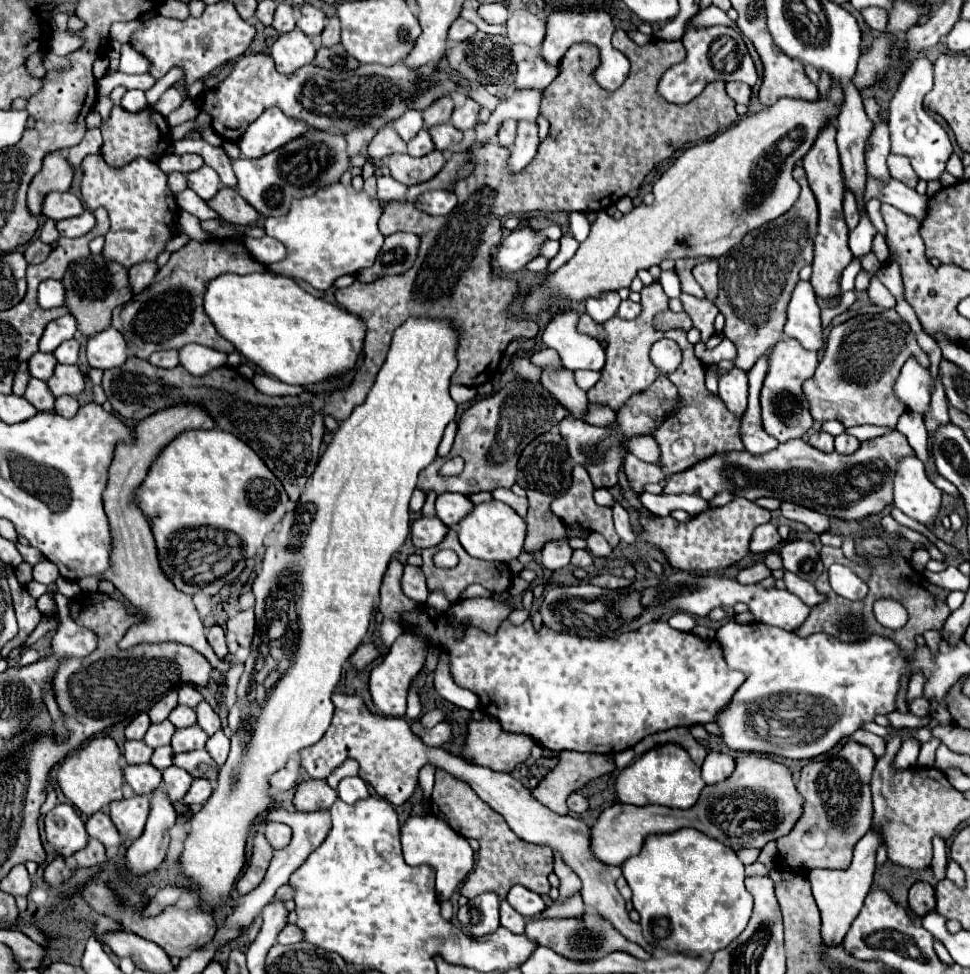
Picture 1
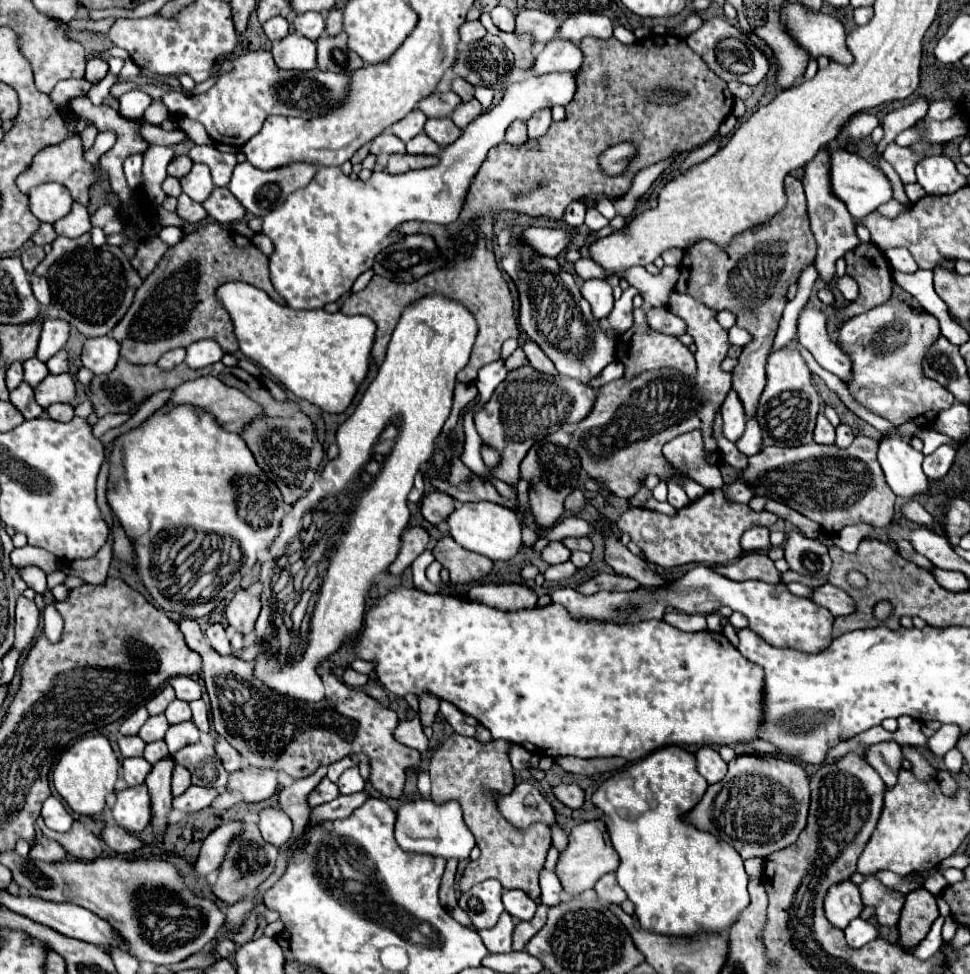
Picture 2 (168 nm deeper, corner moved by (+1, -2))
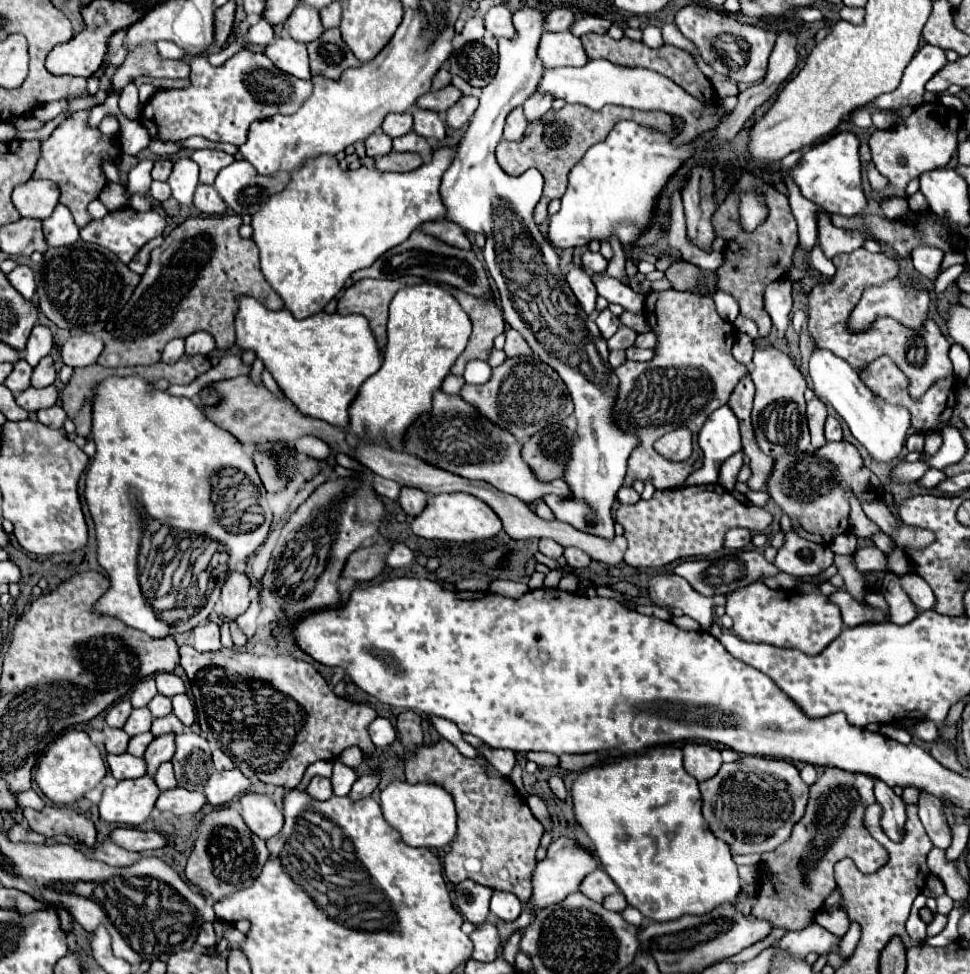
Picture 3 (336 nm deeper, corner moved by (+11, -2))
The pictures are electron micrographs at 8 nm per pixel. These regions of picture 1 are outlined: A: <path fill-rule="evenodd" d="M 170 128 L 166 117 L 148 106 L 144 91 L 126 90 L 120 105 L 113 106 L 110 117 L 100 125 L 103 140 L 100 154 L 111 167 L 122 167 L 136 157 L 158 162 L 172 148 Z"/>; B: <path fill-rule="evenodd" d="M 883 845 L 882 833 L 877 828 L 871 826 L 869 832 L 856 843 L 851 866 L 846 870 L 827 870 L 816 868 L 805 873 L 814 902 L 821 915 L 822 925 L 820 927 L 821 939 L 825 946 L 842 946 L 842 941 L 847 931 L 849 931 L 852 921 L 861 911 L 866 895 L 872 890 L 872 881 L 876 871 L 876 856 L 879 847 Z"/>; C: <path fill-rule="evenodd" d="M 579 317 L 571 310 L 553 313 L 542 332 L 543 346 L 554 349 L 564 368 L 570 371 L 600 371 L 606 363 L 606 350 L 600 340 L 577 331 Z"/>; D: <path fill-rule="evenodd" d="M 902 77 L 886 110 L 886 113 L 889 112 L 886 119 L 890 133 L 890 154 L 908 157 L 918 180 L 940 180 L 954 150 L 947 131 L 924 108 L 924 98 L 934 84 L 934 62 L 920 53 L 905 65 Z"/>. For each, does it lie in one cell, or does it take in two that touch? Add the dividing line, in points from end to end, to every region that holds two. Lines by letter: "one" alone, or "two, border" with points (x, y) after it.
A: two, border (118, 105), (130, 111), (140, 110), (147, 106)
B: one
C: one
D: one

